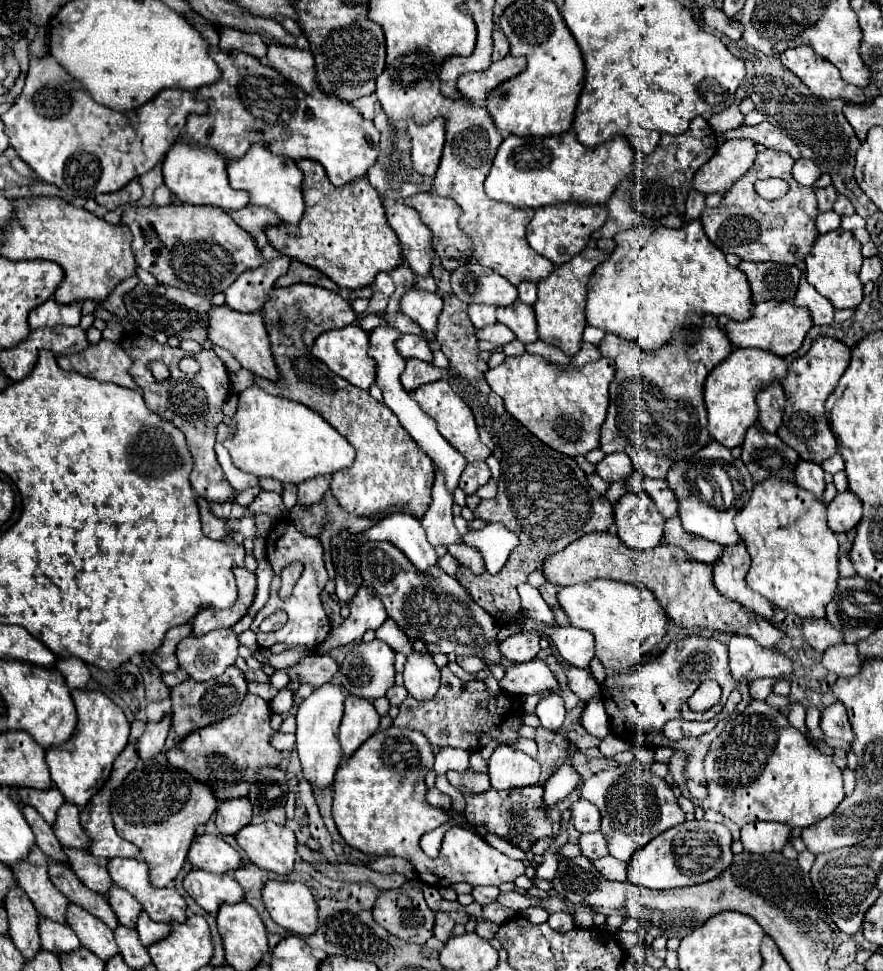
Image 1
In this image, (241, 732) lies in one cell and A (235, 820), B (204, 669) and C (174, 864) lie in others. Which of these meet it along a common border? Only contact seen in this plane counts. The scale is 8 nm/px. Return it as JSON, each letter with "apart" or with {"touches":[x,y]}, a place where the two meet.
{"A":{"touches":[233,798]},"B":"apart","C":{"touches":[195,779]}}

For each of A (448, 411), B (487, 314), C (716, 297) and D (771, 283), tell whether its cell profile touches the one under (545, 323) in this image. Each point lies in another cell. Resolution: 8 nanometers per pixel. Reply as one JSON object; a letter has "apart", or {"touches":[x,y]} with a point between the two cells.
{"A":"apart","B":"apart","C":{"touches":[588,287]},"D":"apart"}

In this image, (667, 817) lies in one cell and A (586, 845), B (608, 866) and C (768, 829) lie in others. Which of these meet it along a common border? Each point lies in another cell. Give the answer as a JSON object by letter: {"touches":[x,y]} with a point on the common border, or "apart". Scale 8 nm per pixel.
{"A":{"touches":[605,841]},"B":{"touches":[617,859]},"C":"apart"}

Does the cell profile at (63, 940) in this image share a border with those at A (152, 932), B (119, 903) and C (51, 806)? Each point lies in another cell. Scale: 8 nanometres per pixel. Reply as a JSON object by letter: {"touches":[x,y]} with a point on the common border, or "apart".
{"A":"apart","B":"apart","C":"apart"}

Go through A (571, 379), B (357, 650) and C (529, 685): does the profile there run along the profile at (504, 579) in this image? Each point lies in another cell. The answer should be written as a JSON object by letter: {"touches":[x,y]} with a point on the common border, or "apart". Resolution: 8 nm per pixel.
{"A":{"touches":[512,415]},"B":"apart","C":"apart"}

